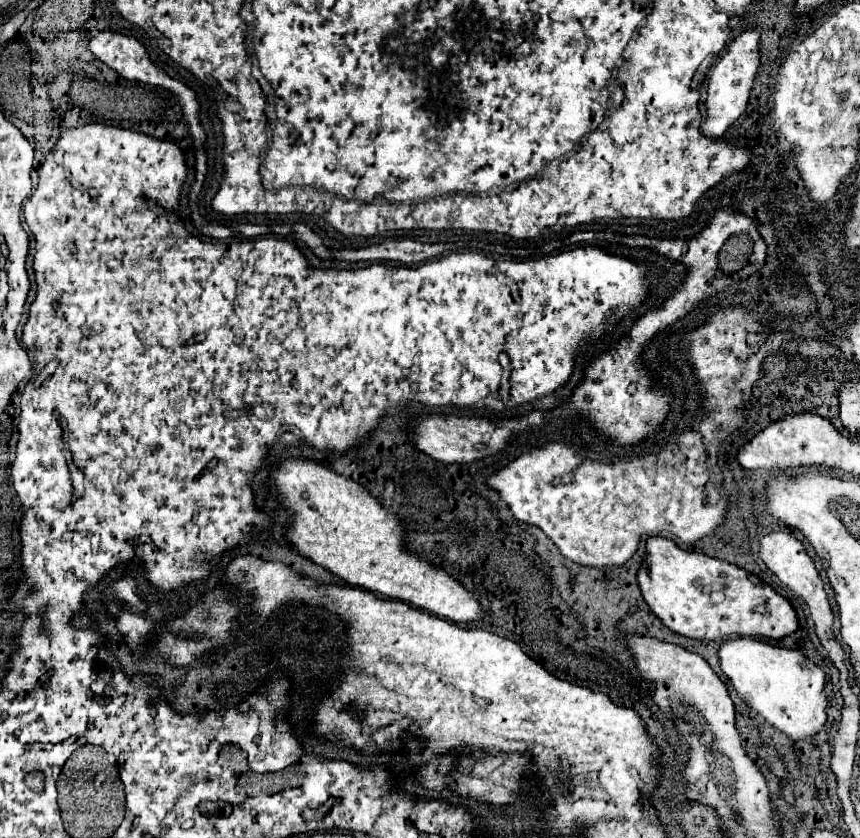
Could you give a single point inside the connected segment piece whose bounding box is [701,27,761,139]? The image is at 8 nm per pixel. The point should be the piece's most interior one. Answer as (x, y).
(730, 86)

